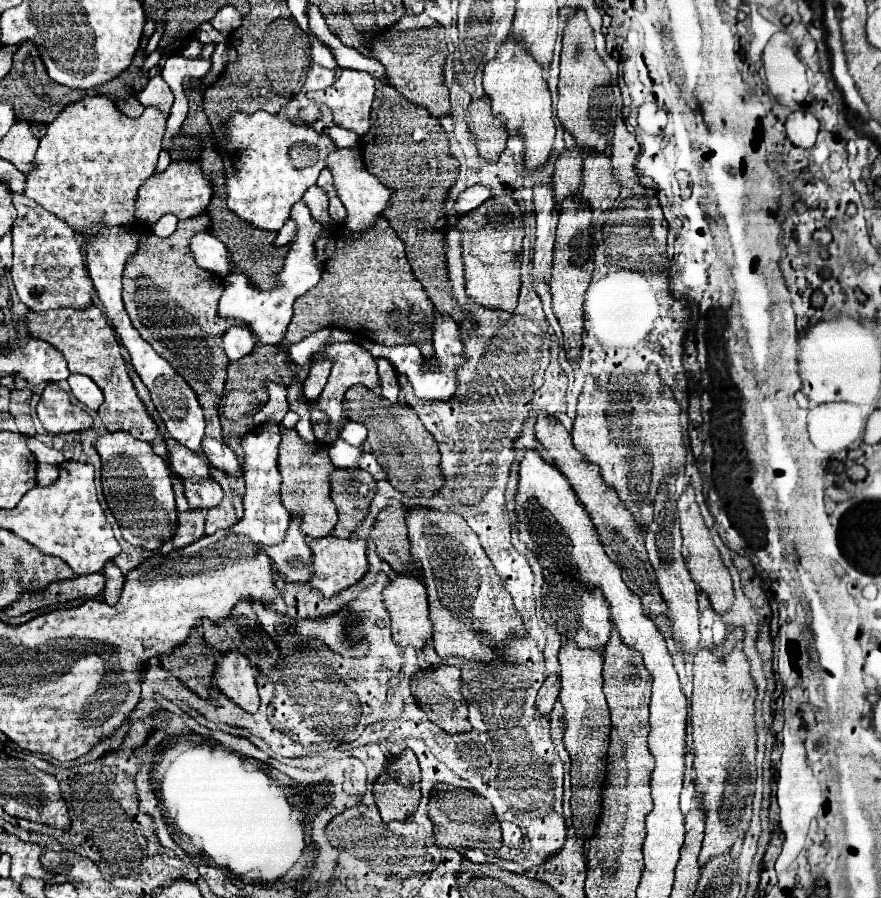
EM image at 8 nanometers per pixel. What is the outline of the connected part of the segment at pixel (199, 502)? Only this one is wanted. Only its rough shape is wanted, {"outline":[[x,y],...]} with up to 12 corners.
{"outline":[[183,480],[189,508],[213,508],[223,498],[215,480]]}

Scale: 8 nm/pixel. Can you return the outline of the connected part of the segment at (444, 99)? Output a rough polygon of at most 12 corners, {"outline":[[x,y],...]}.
{"outline":[[405,14],[367,52],[389,84],[433,116],[449,114],[443,28]]}

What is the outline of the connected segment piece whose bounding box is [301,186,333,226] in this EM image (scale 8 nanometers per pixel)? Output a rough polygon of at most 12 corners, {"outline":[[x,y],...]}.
{"outline":[[319,186],[307,188],[311,216],[323,226],[333,224],[327,212],[329,196]]}

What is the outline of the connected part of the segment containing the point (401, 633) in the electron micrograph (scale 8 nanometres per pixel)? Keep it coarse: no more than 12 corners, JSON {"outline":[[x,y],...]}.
{"outline":[[411,572],[383,588],[397,646],[431,638],[427,592]]}

